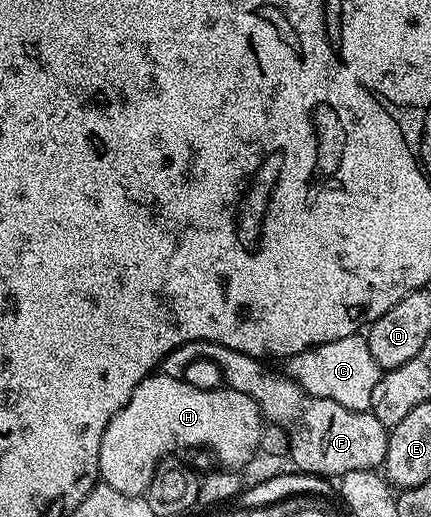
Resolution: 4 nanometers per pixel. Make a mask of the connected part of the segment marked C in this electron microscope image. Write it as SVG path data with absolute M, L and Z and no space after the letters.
M361 334L340 337L340 341L328 341L298 355L291 355L285 367L285 374L299 383L309 395L331 399L344 405L344 409L353 411L370 410L372 389L376 389L376 381L380 381L383 373L376 361L372 361L372 349L368 349Z

